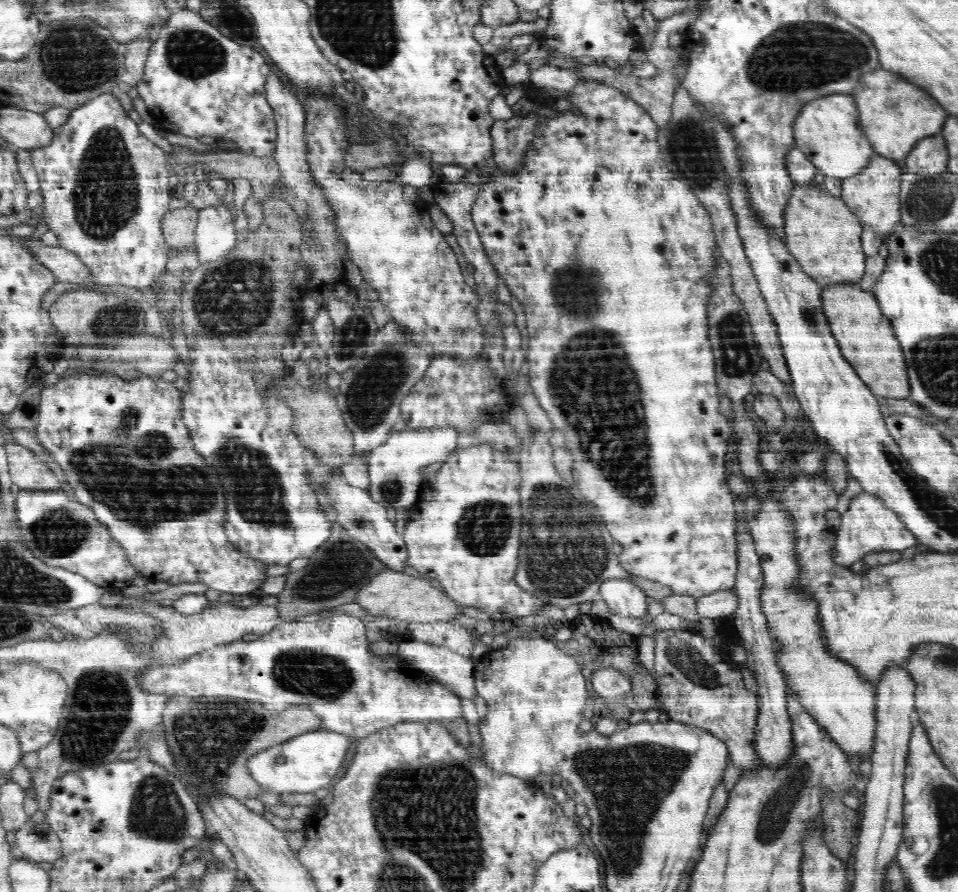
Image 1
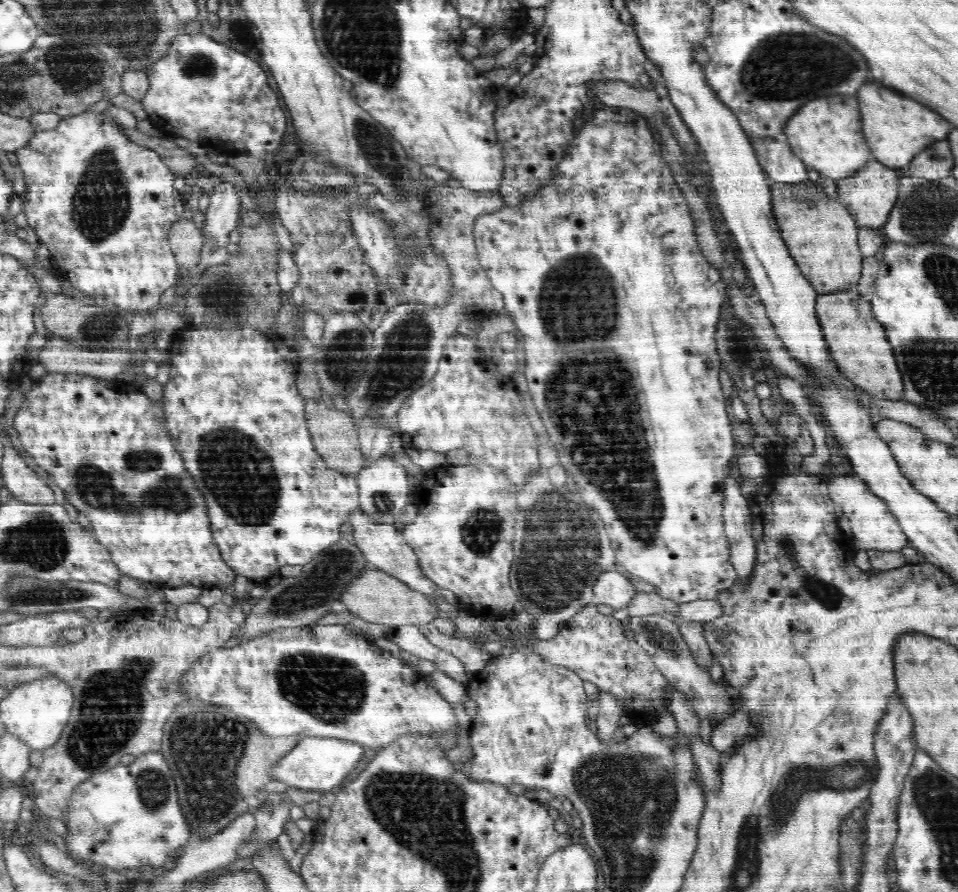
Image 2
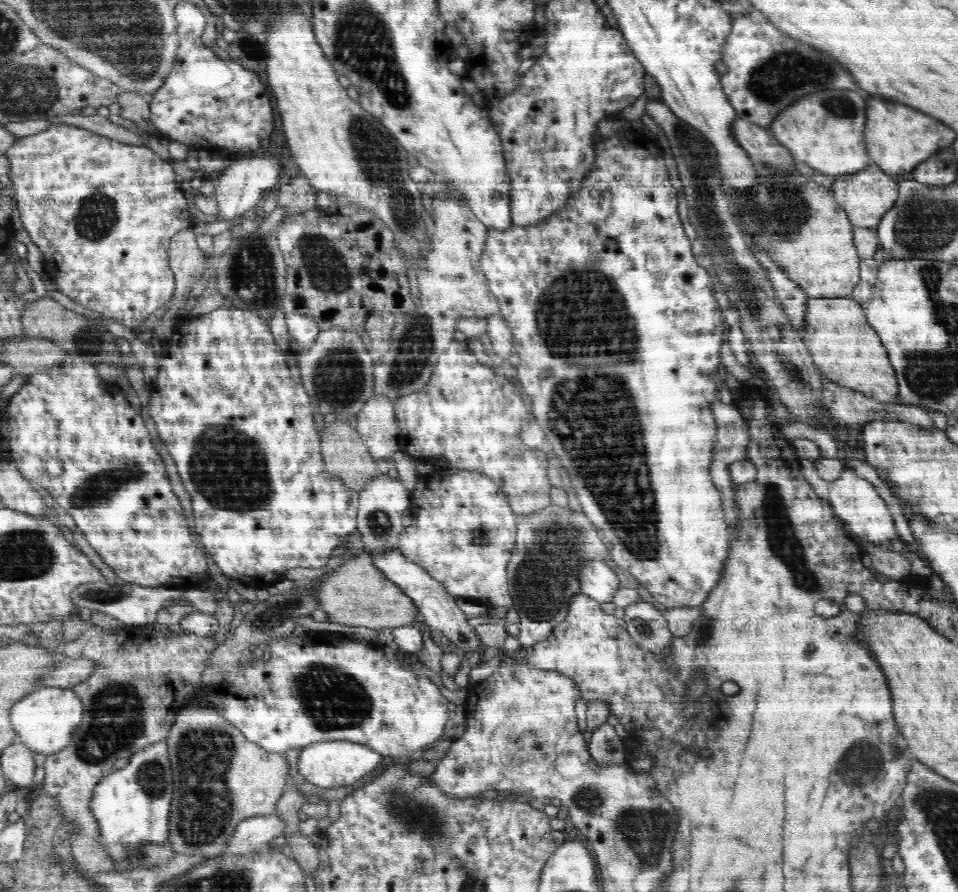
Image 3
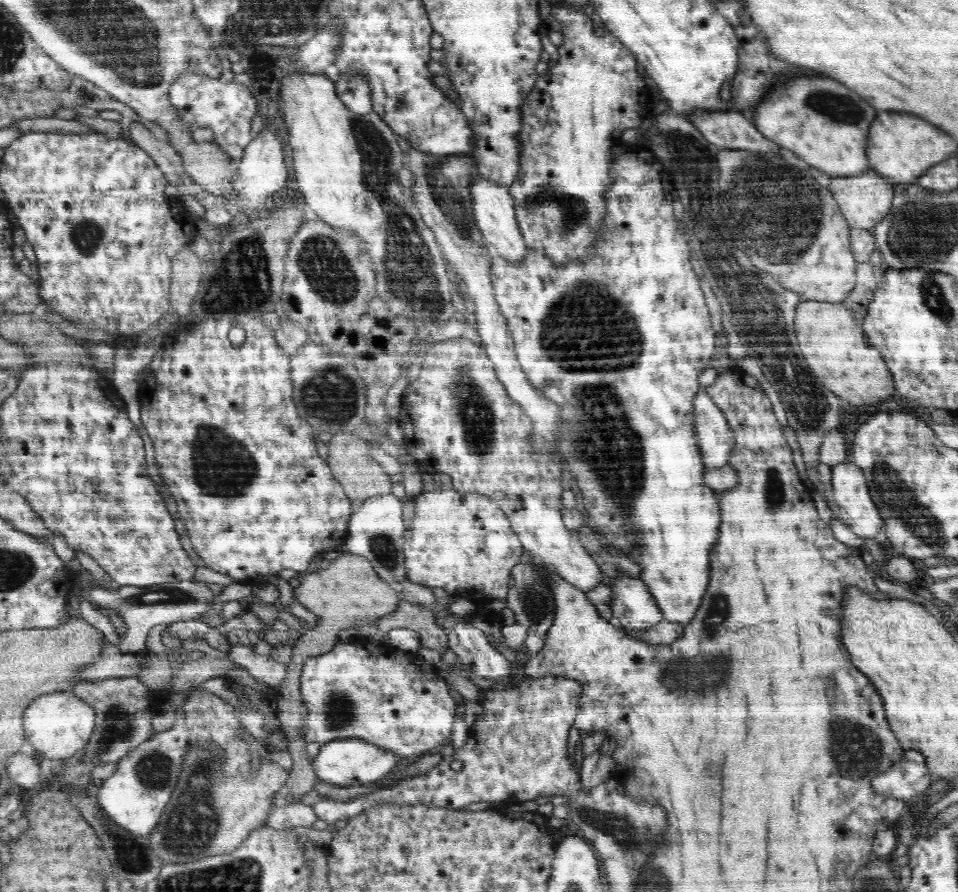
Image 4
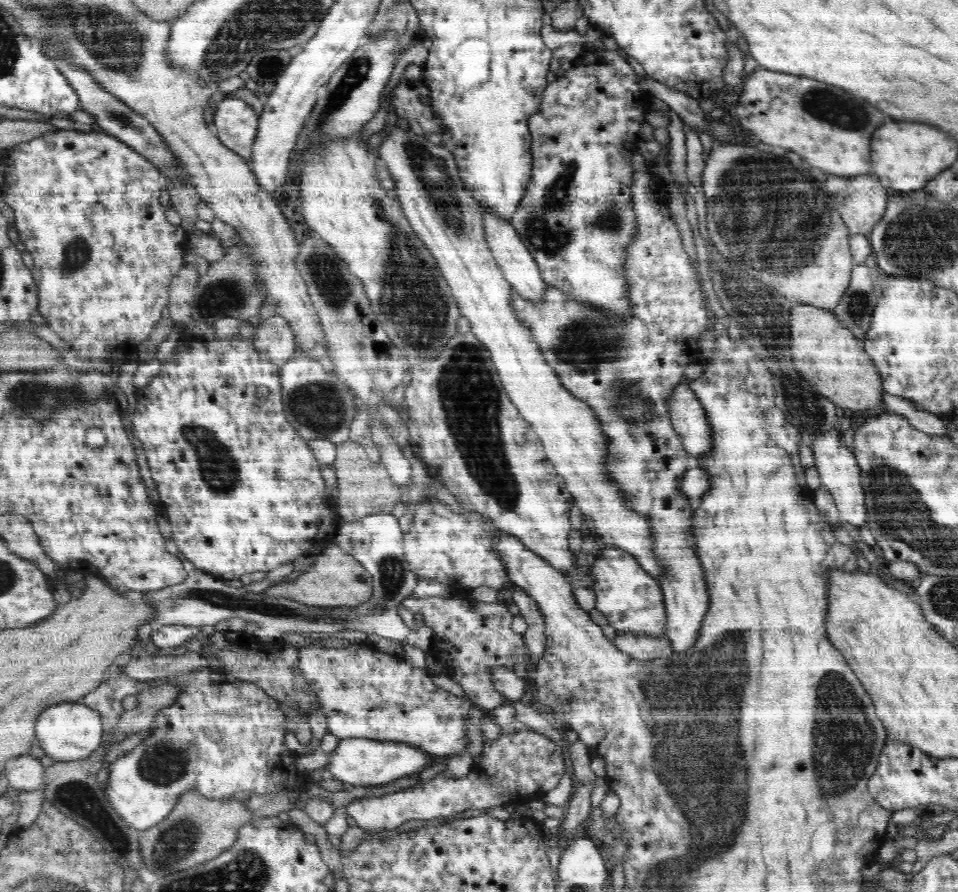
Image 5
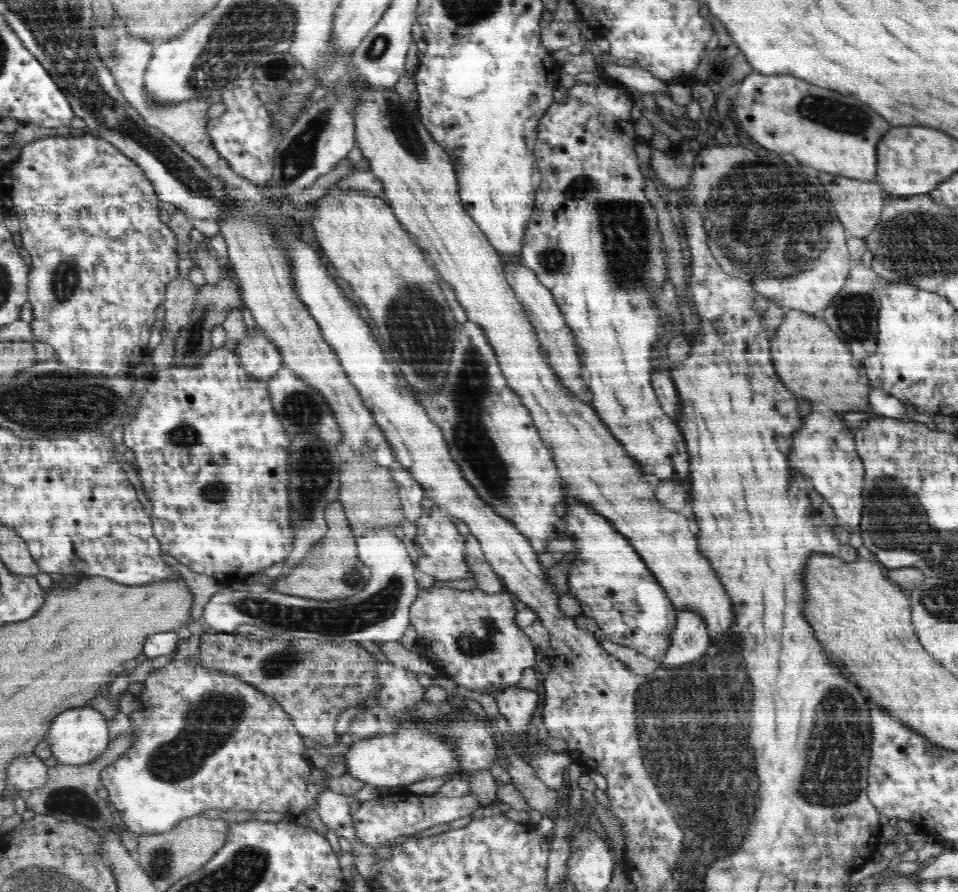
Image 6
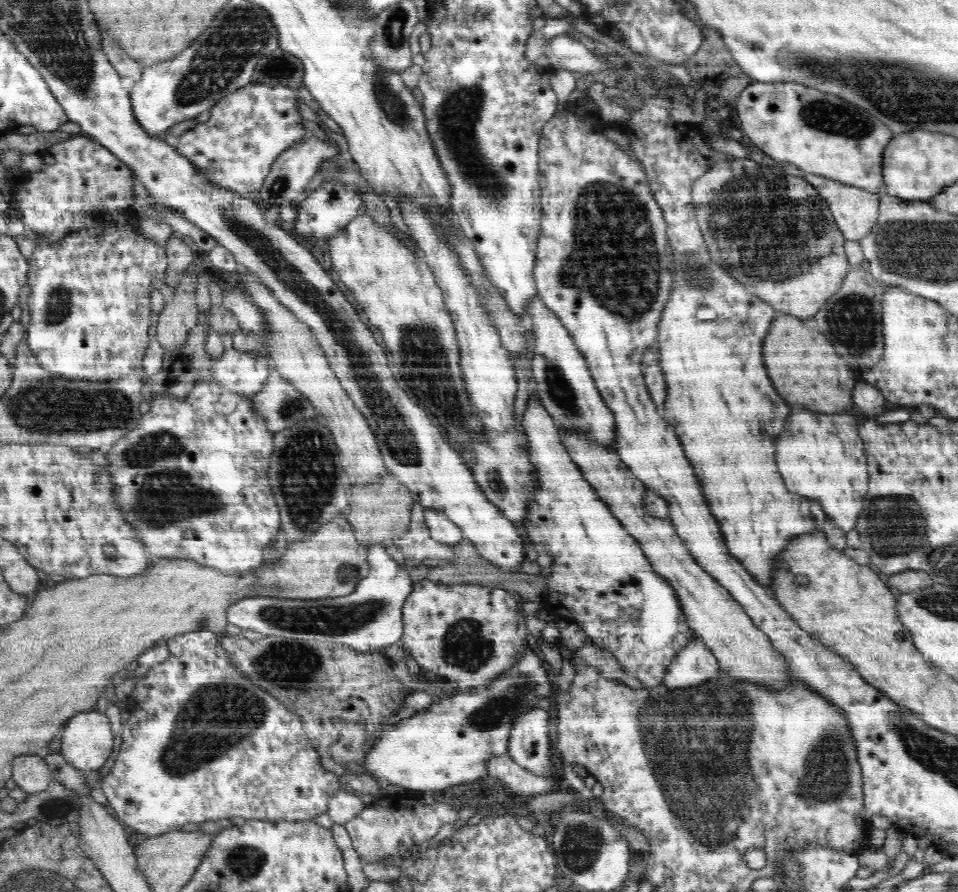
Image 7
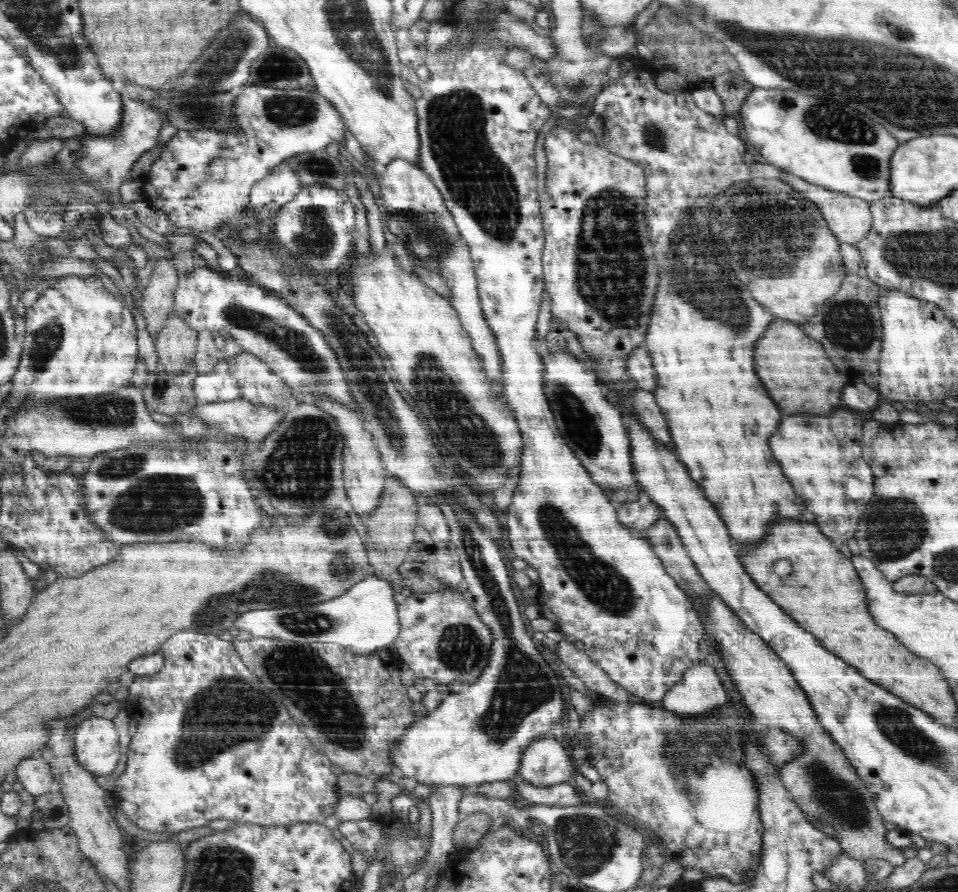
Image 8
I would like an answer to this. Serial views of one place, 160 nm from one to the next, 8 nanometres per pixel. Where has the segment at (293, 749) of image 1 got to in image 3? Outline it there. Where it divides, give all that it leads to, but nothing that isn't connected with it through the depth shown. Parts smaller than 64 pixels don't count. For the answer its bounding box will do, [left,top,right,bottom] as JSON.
[298,741,382,788]

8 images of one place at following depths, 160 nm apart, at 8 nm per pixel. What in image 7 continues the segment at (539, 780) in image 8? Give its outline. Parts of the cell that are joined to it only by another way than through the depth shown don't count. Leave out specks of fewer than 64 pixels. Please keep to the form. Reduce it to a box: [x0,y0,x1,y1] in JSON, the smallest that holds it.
[508,706,552,776]

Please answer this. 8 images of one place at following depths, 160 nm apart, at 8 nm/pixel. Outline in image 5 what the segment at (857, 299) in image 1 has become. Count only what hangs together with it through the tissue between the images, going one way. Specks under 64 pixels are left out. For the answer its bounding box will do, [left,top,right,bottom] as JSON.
[790,304,885,411]

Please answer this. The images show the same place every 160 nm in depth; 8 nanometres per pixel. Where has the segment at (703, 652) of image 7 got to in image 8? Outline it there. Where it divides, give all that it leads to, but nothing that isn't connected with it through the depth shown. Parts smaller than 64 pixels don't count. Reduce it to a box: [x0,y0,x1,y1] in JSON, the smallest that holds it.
[662,662,729,718]

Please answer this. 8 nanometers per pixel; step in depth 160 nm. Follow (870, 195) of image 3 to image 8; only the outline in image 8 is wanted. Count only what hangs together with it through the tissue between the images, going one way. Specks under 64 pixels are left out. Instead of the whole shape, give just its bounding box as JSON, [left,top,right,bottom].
[780,174,872,245]

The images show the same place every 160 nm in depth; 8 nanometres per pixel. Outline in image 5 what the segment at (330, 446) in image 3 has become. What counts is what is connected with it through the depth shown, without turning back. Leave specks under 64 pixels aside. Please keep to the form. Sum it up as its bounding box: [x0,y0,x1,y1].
[333,443,401,522]

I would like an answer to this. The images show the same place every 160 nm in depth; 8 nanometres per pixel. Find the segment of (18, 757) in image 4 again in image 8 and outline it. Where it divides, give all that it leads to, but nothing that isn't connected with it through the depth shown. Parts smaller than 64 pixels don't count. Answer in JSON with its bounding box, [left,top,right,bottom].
[14,755,61,797]

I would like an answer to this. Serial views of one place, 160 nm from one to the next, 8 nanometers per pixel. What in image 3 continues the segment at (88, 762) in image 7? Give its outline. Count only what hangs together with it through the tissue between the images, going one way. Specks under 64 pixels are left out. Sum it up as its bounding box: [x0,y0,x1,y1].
[10,687,84,755]

